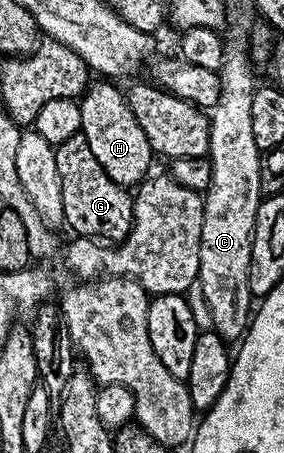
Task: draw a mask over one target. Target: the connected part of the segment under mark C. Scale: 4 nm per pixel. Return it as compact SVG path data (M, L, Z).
M245 24L232 26L229 27L230 38L228 34L224 42L226 51L222 66L217 70L222 78L220 100L209 115L211 182L204 191L200 266L196 279L211 314L211 327L227 344L245 338L250 328L252 307L256 302L255 295L250 293L252 236L256 212L264 197L260 176L262 154L256 136L252 136L252 96L256 89L254 74L250 71L252 58L247 51L247 55L242 51L246 46Z

